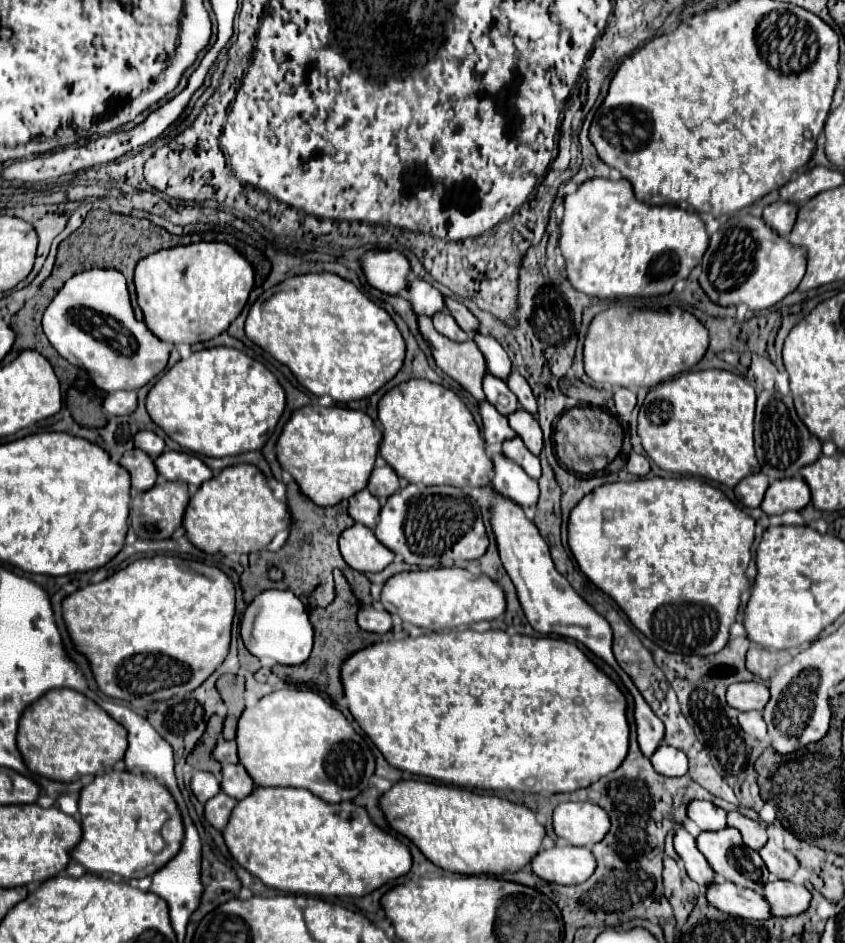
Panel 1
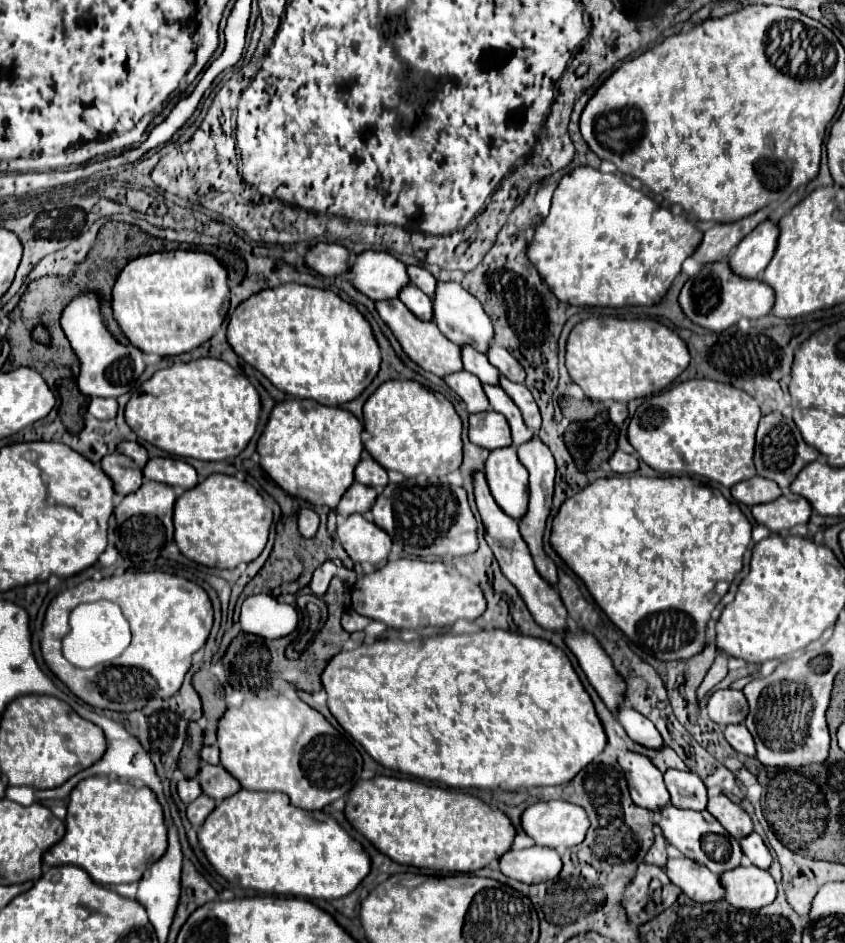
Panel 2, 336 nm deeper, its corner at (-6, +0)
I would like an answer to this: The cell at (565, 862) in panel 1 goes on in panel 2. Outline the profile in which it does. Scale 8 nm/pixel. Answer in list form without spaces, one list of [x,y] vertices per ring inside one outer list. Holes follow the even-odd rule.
[[[539,845],[519,851],[511,849],[499,859],[499,869],[503,875],[527,885],[555,879],[561,867],[563,865],[559,853],[555,849],[539,847]]]

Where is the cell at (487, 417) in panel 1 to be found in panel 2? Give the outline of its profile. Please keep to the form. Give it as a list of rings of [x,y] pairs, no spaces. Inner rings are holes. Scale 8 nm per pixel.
[[[459,371],[459,373],[447,375],[445,383],[449,385],[449,389],[453,389],[465,401],[469,413],[481,413],[481,411],[489,409],[489,401],[483,393],[481,381],[475,375],[471,375],[467,371]]]

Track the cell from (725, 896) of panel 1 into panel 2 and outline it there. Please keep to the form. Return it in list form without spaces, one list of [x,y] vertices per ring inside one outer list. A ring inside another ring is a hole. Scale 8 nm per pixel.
[[[669,857],[665,873],[673,885],[677,885],[687,897],[697,903],[711,903],[725,897],[725,889],[719,885],[719,877],[693,859]]]

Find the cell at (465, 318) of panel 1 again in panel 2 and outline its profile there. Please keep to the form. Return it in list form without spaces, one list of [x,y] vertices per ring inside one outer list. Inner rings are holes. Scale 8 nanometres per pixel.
[[[407,265],[407,275],[409,275],[409,281],[415,287],[419,287],[423,293],[427,293],[429,297],[433,297],[437,281],[435,281],[435,277],[429,271],[425,271],[423,267],[417,267],[417,265]]]

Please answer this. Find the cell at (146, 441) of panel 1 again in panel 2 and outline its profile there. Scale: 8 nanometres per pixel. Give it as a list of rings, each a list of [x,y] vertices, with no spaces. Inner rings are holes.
[[[121,441],[121,443],[117,445],[117,453],[131,457],[141,469],[145,467],[145,463],[147,463],[147,459],[149,459],[147,449],[145,449],[141,443],[137,443],[137,441]]]

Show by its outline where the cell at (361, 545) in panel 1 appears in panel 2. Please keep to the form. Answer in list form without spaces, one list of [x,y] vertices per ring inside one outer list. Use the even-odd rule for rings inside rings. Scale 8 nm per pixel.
[[[357,513],[337,525],[337,537],[355,563],[369,561],[381,565],[391,551],[389,535]]]

